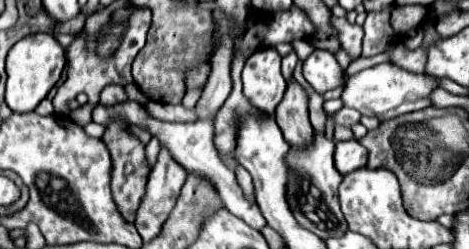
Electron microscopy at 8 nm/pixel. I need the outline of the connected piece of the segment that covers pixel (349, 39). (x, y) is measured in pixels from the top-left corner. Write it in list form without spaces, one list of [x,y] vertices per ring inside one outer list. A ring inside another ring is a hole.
[[[331,19],[333,27],[339,31],[341,47],[349,53],[349,57],[355,61],[361,55],[361,39],[363,39],[363,27],[351,25],[347,19]]]

